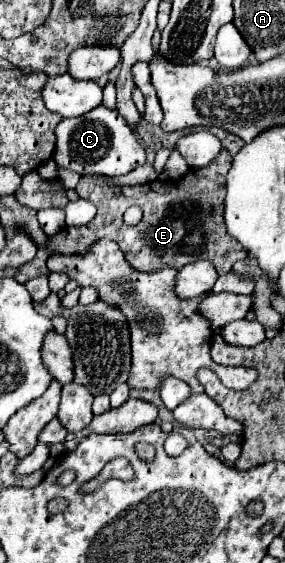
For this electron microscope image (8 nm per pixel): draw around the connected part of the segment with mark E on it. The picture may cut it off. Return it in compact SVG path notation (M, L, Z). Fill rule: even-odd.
M222 148L220 156L200 170L190 170L180 180L168 180L174 184L142 184L142 186L128 186L128 188L112 188L110 184L102 184L100 176L84 176L76 192L78 196L96 204L98 212L96 218L84 226L70 226L58 232L48 240L44 248L38 250L32 262L20 266L16 272L16 280L22 284L38 278L48 276L46 260L50 252L60 254L88 254L92 244L100 238L114 240L126 256L126 262L138 272L156 272L162 268L176 268L182 270L184 264L194 260L208 260L216 266L218 274L224 276L230 272L232 264L246 258L246 250L234 240L230 234L208 234L208 232L226 232L222 220L222 204L226 194L226 174L230 170L230 154ZM132 206L140 206L144 216L136 226L126 226L122 214ZM208 208L214 210L214 218L208 218Z

